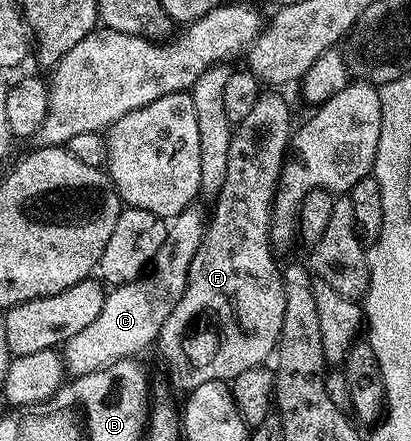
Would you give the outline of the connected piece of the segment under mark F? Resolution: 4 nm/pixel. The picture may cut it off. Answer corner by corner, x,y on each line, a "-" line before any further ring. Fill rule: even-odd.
265,92
246,114
246,119
235,122
230,159
226,159
226,183
222,183
215,194
216,206
210,209
202,247
198,247
194,263
190,263
186,291
182,291
182,299
178,299
174,311
170,311
166,323
162,323
162,331
156,339
155,348
160,349
169,379
183,391
191,391
211,381
230,383
242,375
242,371
261,368
267,362
264,360
267,357
269,360
277,350
282,319
285,318
286,296
282,265
272,254
272,211
294,124
287,103
276,93
279,92

